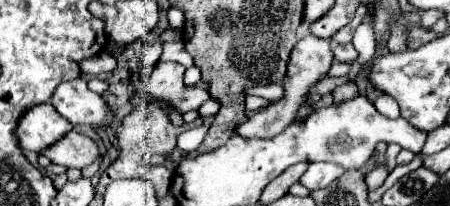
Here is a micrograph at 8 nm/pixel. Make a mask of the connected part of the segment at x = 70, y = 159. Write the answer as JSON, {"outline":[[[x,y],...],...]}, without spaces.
{"outline":[[[70,131],[66,135],[66,139],[60,139],[60,143],[56,147],[48,147],[48,151],[44,151],[44,155],[52,163],[58,163],[64,167],[74,167],[74,169],[84,169],[100,157],[100,149],[90,137]]]}

